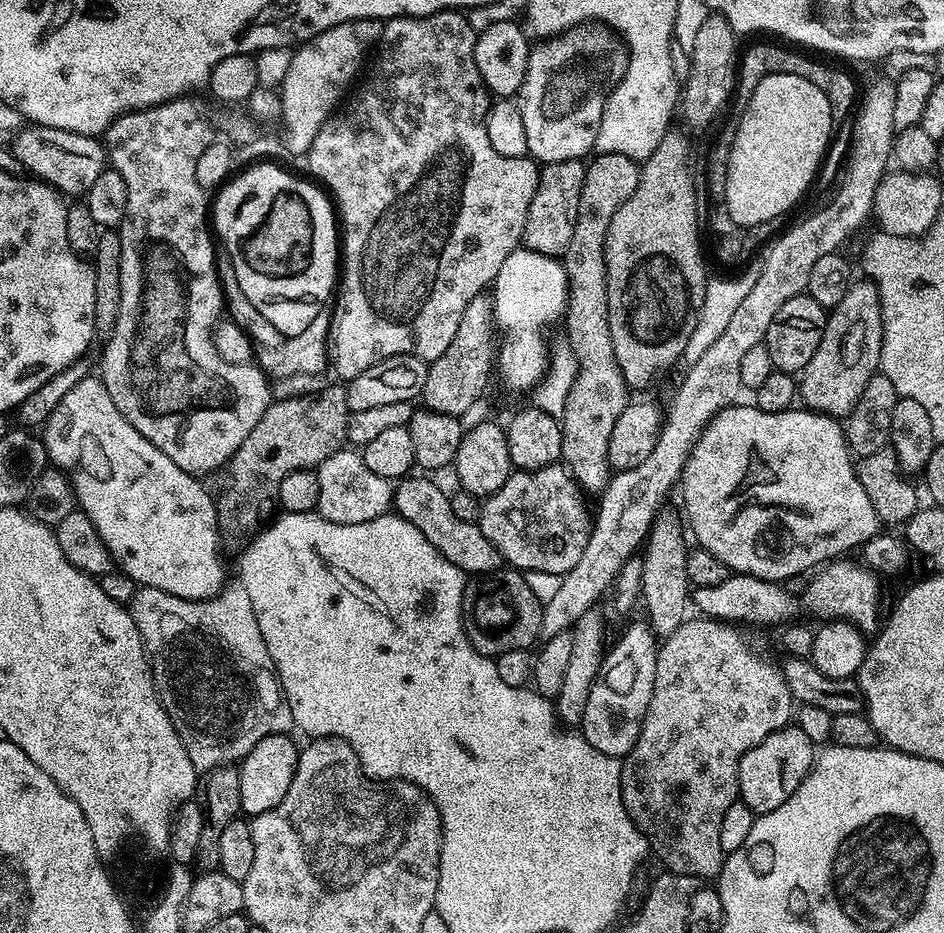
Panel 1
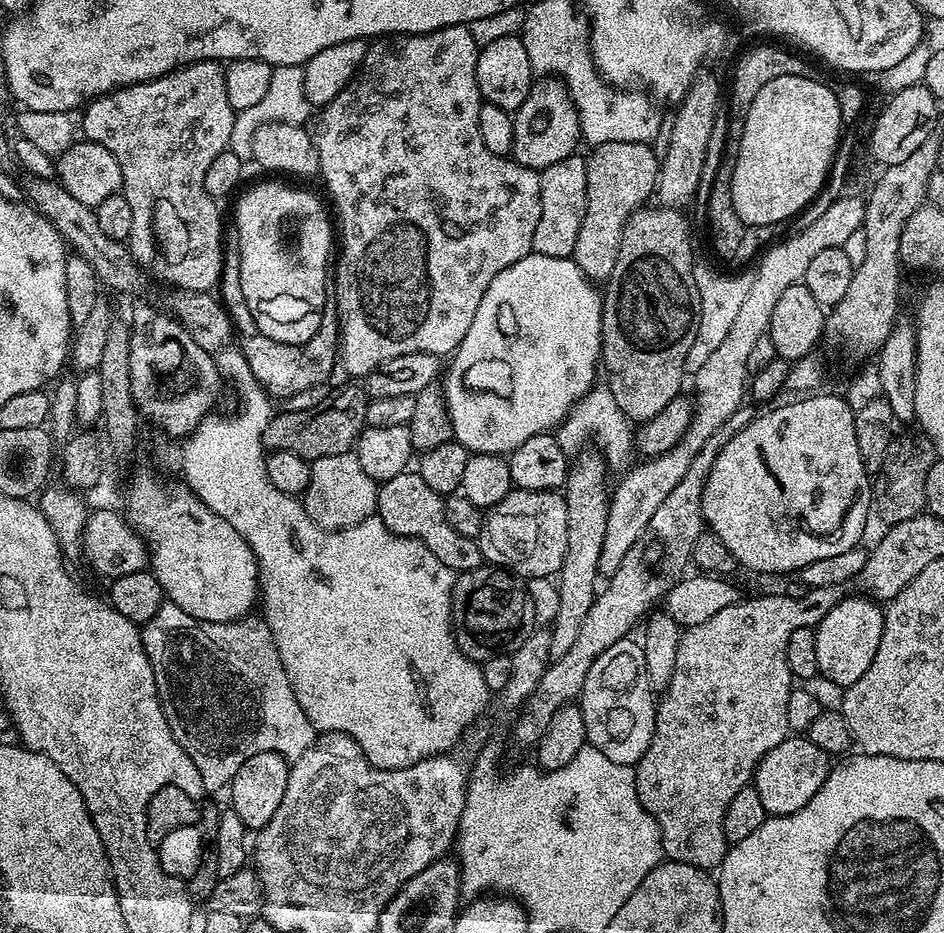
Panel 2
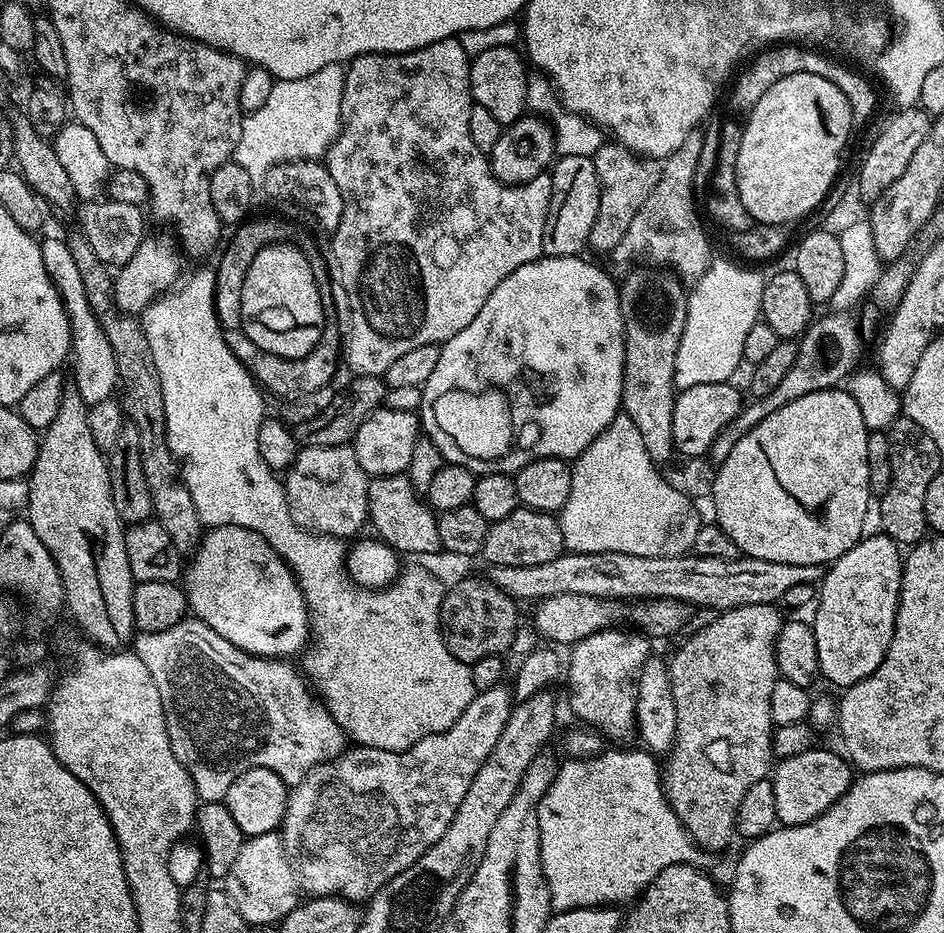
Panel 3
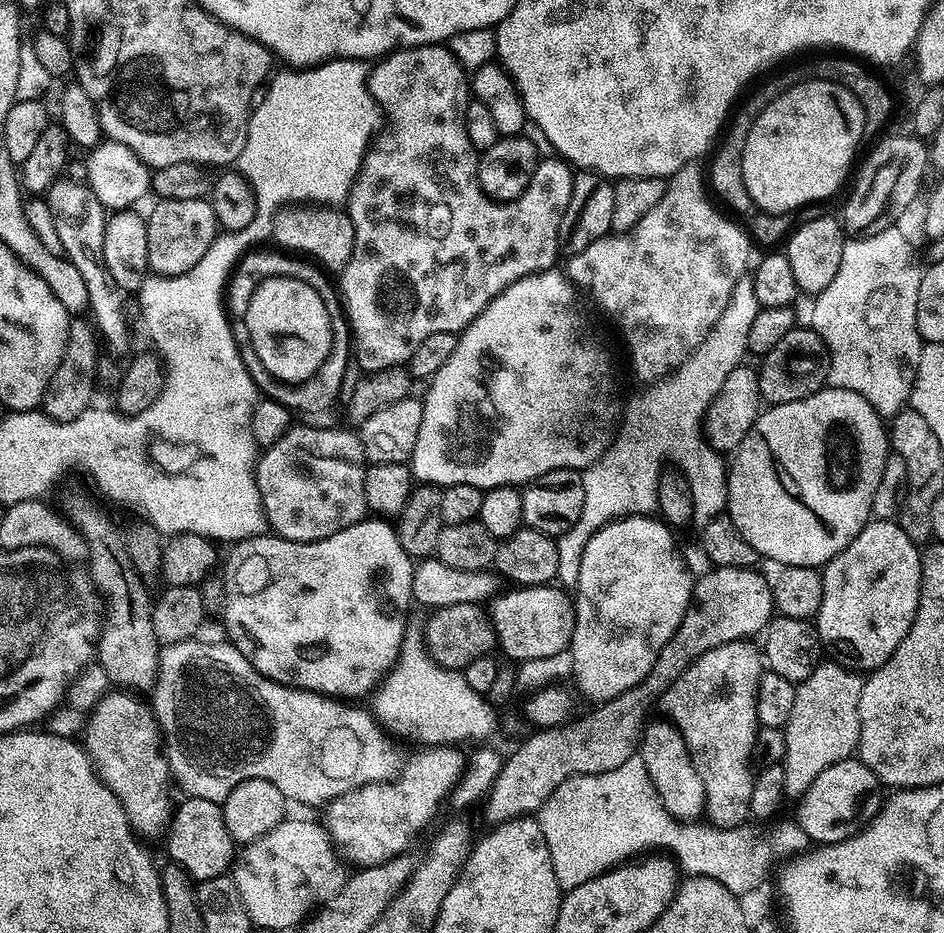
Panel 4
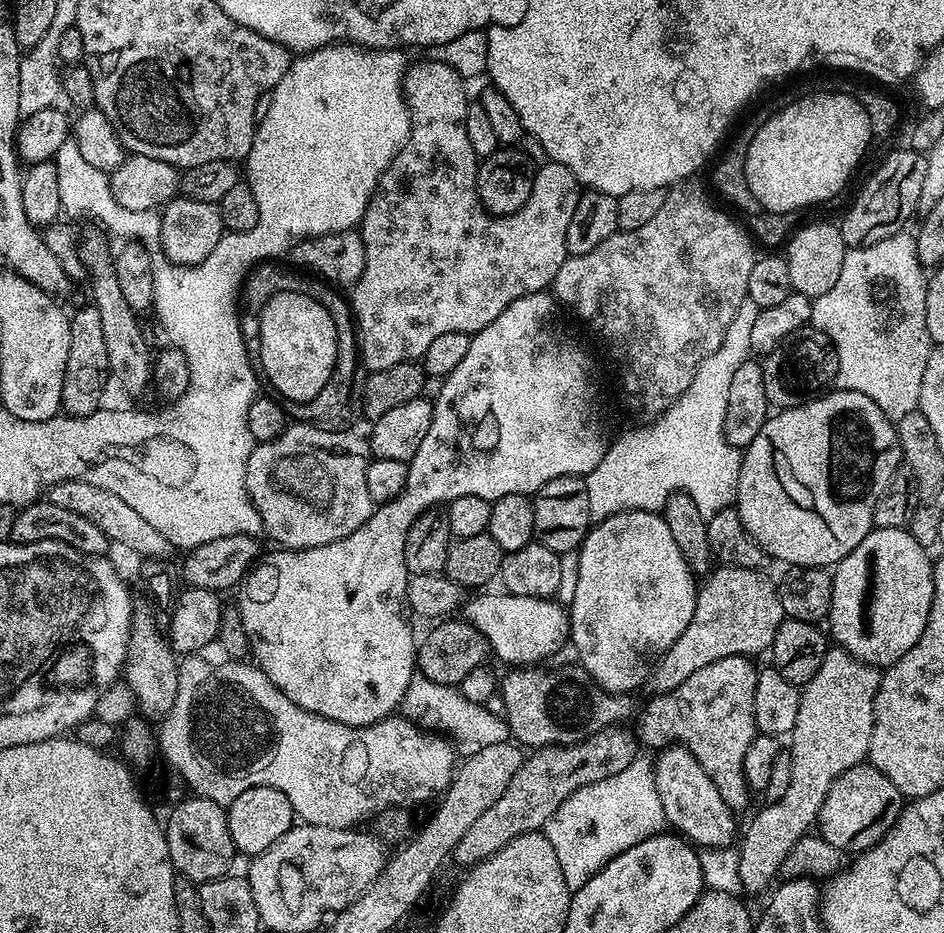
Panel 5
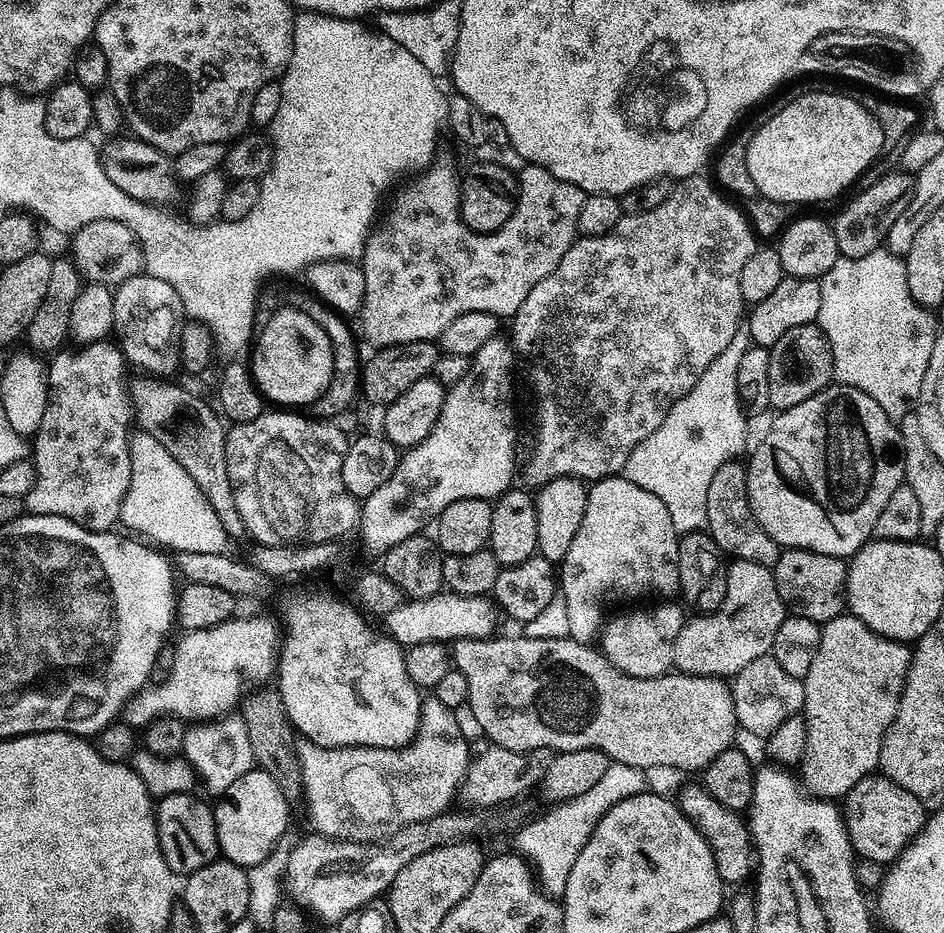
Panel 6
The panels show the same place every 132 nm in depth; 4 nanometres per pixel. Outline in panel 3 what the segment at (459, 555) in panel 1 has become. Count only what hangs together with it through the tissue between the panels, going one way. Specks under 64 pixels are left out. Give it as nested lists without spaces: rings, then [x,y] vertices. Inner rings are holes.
[[[407,475],[377,476],[368,486],[368,519],[376,527],[375,535],[397,553],[409,552],[412,556],[428,556],[441,551],[438,538],[437,513],[426,503],[425,497],[416,491]]]

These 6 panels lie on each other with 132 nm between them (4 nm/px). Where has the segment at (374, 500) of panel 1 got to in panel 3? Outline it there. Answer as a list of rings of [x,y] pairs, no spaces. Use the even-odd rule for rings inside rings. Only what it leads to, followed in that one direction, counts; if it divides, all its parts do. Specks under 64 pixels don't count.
[[[339,444],[338,446],[304,446],[297,451],[296,461],[286,470],[282,480],[284,493],[288,499],[288,509],[298,522],[308,532],[319,532],[321,536],[339,536],[349,538],[359,530],[368,519],[368,486],[370,478],[358,466],[356,451],[351,446]]]

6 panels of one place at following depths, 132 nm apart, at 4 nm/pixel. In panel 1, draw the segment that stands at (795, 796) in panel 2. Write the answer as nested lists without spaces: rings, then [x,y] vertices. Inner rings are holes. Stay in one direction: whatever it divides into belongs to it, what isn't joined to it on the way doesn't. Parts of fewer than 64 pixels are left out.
[[[779,728],[774,734],[762,738],[754,750],[746,750],[746,754],[742,754],[742,762],[738,766],[739,799],[750,806],[750,810],[757,816],[778,810],[778,806],[782,806],[782,802],[786,802],[786,798],[790,798],[790,794],[802,786],[802,778],[806,778],[817,755],[817,749],[800,728]]]

